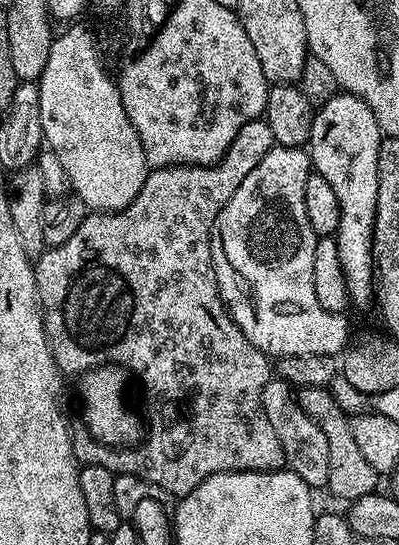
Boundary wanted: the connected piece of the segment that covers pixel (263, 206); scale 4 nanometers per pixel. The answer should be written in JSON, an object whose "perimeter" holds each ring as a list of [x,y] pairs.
{"perimeter":[[[275,145],[231,193],[231,201],[223,205],[209,234],[217,288],[225,309],[247,341],[270,357],[295,353],[337,357],[351,339],[346,316],[323,309],[315,297],[311,269],[319,236],[311,229],[307,205],[303,205],[309,174],[311,164],[305,147]]]}

